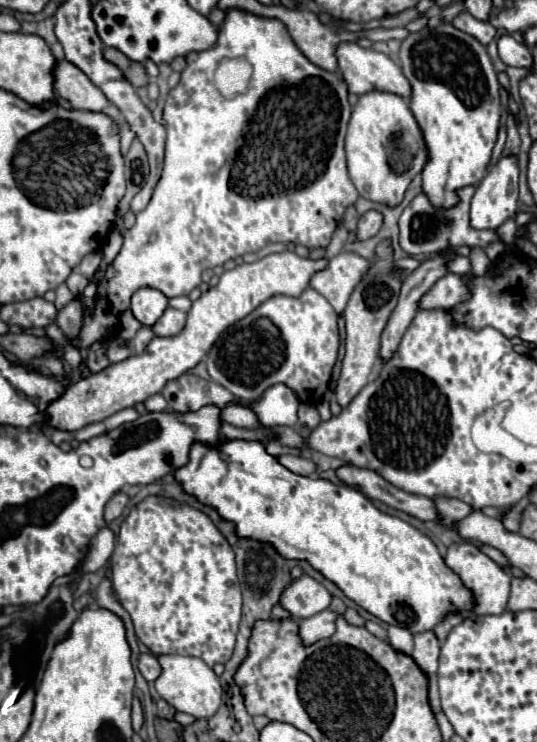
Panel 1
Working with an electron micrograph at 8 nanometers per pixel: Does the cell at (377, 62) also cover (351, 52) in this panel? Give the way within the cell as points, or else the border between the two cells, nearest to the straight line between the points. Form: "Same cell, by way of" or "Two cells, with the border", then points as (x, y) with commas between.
Same cell, by way of (363, 58)

